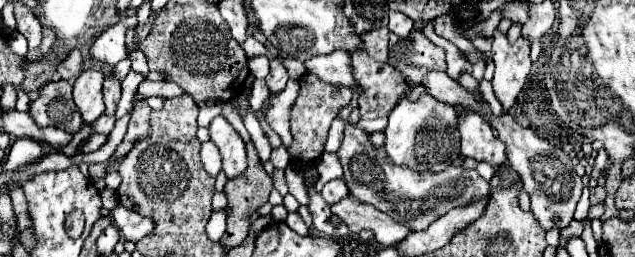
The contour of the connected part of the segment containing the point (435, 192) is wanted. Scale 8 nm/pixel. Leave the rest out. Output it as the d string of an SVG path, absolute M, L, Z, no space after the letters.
M350 123L344 127L342 145L336 155L344 167L344 181L350 189L350 195L382 213L388 213L394 221L410 227L412 231L426 229L450 209L466 205L466 201L478 201L478 197L484 197L486 189L490 189L488 181L484 181L472 169L450 165L442 173L416 173L410 167L394 165L384 149L370 143L370 137L364 129Z

